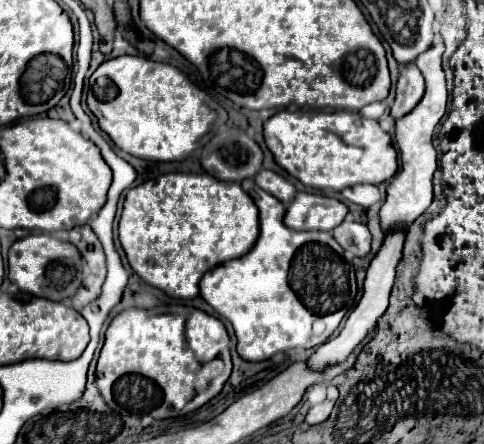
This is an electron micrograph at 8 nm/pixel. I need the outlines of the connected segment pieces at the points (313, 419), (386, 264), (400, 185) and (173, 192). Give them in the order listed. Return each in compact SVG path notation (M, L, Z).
M330 386L328 388L328 398L322 404L316 404L316 406L310 408L310 412L306 416L306 422L308 424L320 424L320 422L324 422L330 416L336 400L338 400L338 388L336 386Z
M392 236L392 240L386 240L382 244L380 252L370 262L370 268L368 268L368 274L364 280L364 296L358 302L358 306L354 308L354 312L348 316L344 330L334 340L328 340L326 344L318 346L316 352L312 354L312 364L316 364L316 368L324 368L324 364L334 364L336 360L344 360L344 356L348 356L348 352L352 352L352 348L356 344L360 344L360 340L366 336L366 332L372 330L372 324L376 324L378 318L386 312L388 296L390 296L390 290L394 284L396 266L402 258L402 246L404 246L404 236Z
M436 42L428 52L424 52L424 56L418 56L416 66L426 78L426 94L420 100L420 104L408 116L404 116L404 120L396 120L396 144L398 144L402 166L398 174L388 182L386 200L380 208L380 226L384 234L390 234L398 228L408 230L410 224L420 214L424 214L432 202L432 176L436 172L436 150L432 144L432 136L436 124L446 112L446 100L448 100L446 80L444 80L444 70L440 60L442 52L444 52L442 42Z
M176 172L176 174L164 174L164 176L156 178L156 180L148 180L144 184L140 184L140 186L128 190L126 200L124 200L124 210L122 210L122 216L120 216L120 222L118 222L118 234L120 234L118 238L120 238L120 244L122 244L124 252L126 252L126 258L128 258L130 266L132 266L132 270L142 280L146 280L148 284L164 290L168 296L192 298L192 296L198 294L198 282L200 282L200 278L202 278L202 274L206 270L210 270L210 268L214 268L214 266L218 266L218 264L222 264L226 260L238 258L238 256L246 254L252 248L252 244L258 238L258 208L252 202L252 198L242 190L240 184L224 184L220 180L212 180L208 174L180 174L180 172Z

